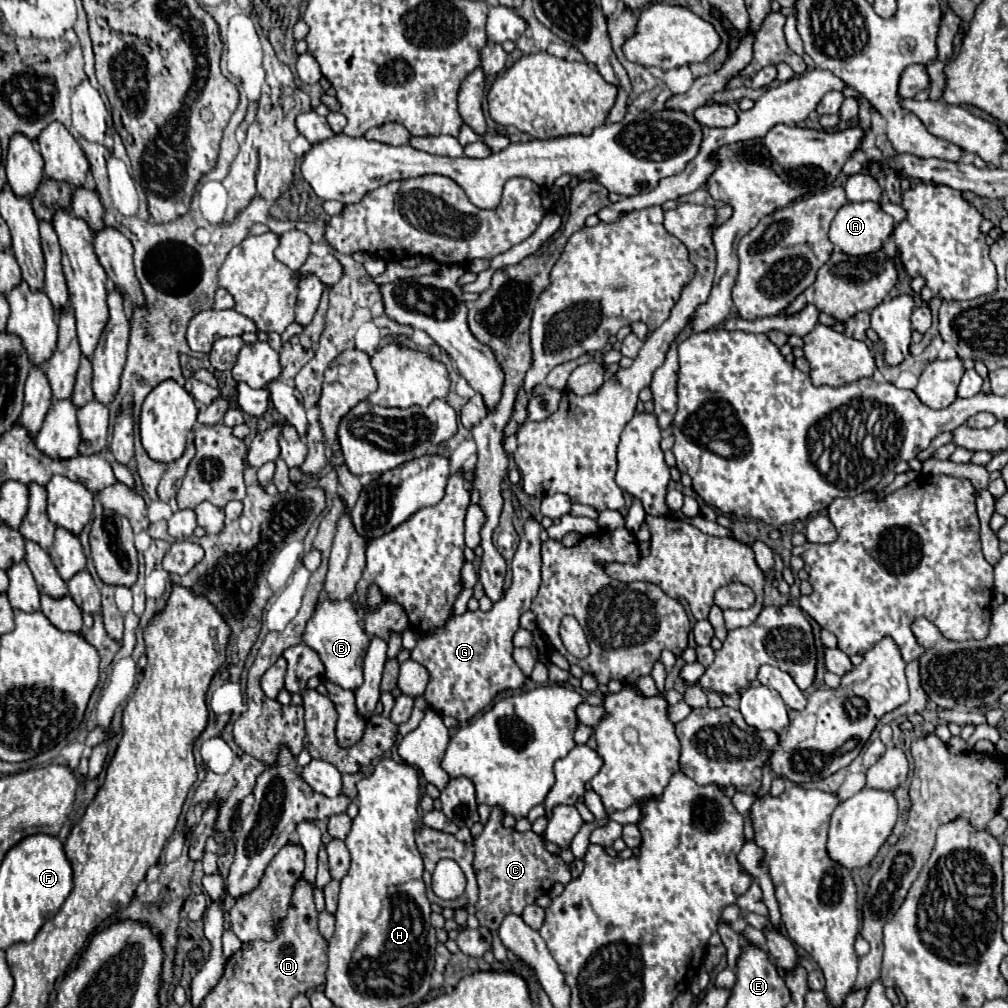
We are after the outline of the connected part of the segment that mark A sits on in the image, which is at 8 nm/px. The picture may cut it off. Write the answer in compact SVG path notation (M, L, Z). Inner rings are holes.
M878 202L844 204L832 220L830 242L850 256L872 254L882 248L892 232L894 220Z

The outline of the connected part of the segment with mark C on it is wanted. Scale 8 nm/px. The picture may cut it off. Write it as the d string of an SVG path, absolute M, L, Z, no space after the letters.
M500 808L492 810L482 834L474 840L474 874L480 888L476 918L480 926L490 930L498 930L508 914L520 916L528 904L534 904L538 896L548 894L556 882L568 884L572 880L562 858L552 856L544 848L542 836L534 834L532 830L520 834L514 828L504 828Z

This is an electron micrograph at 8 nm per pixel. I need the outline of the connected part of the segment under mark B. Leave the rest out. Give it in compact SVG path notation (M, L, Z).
M324 598L316 606L312 618L308 620L302 640L306 646L310 646L320 656L320 660L324 664L324 676L330 682L342 686L344 690L360 688L362 662L364 662L364 652L370 644L370 636L366 634L362 622L360 622L360 610L352 602L352 598L348 598L348 600Z

